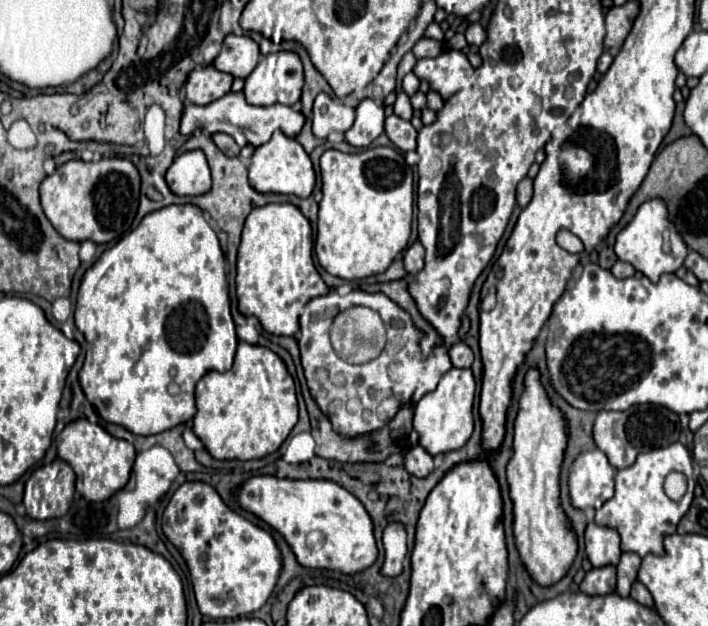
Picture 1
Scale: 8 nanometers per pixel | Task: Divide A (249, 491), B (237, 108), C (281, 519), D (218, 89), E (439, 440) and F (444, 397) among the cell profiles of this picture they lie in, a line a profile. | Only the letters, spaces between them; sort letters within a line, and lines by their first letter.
A C
B
D
E F

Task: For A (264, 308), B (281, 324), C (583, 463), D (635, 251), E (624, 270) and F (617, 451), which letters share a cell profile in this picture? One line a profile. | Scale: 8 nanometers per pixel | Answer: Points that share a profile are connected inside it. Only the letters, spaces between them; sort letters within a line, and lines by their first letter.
A B
C
D
E
F

